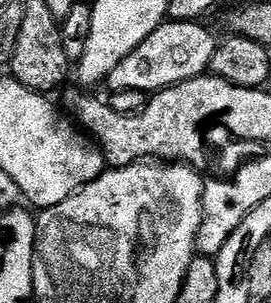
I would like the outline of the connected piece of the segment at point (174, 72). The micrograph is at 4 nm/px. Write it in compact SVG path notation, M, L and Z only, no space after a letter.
M167 20L155 28L152 36L140 44L106 77L105 85L111 91L145 90L157 92L180 84L189 78L200 78L210 69L210 61L216 47L216 39L202 27L201 21L176 22Z

